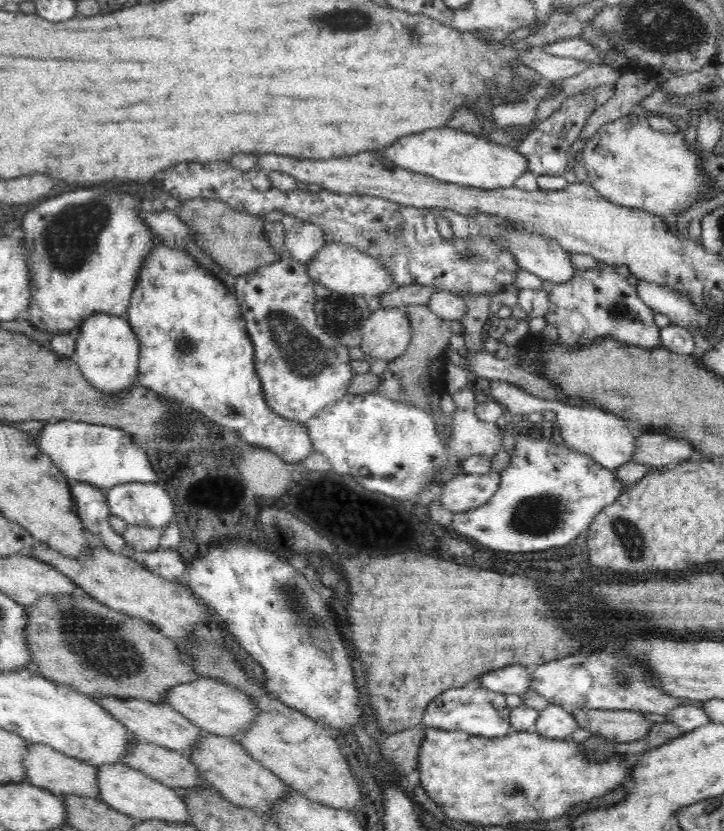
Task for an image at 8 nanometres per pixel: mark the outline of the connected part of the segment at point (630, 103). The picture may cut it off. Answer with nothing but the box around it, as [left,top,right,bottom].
[579,71,654,140]

